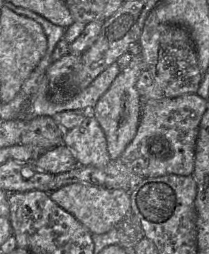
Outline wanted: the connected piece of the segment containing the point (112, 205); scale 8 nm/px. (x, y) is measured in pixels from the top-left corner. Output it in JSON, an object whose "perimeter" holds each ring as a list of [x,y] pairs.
{"perimeter":[[[73,183],[50,192],[51,199],[74,215],[92,234],[103,234],[131,213],[130,192],[90,183]]]}

